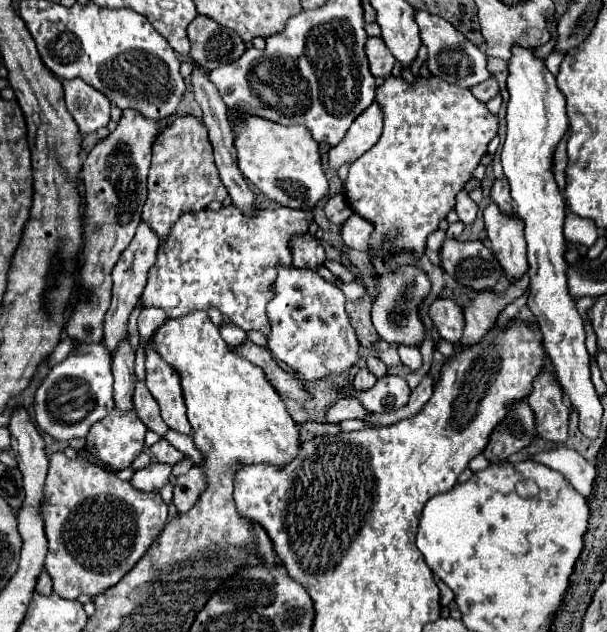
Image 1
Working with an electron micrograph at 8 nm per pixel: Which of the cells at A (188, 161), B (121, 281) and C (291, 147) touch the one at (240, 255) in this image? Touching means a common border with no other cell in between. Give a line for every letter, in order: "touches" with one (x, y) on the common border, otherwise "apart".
A: touches (179, 217)
B: touches (149, 269)
C: touches (296, 208)

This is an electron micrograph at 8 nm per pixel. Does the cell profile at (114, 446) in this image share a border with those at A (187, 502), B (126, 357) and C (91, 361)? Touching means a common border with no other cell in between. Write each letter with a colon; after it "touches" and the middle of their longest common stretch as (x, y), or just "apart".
A: apart
B: touches (123, 409)
C: touches (97, 421)

